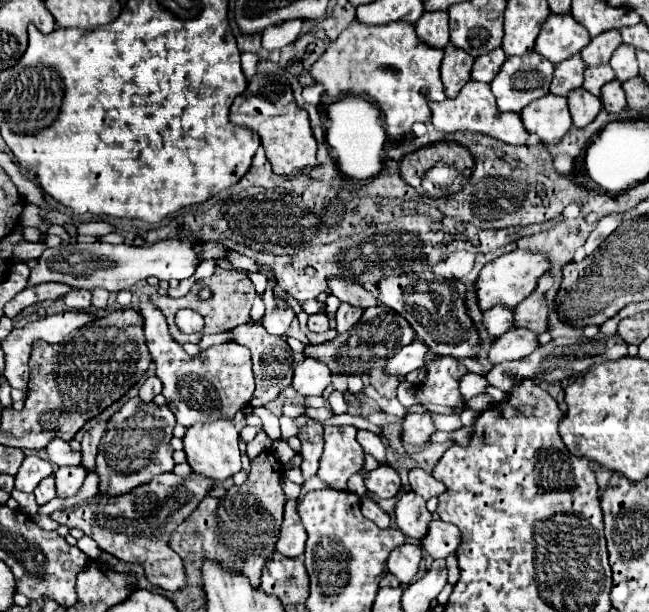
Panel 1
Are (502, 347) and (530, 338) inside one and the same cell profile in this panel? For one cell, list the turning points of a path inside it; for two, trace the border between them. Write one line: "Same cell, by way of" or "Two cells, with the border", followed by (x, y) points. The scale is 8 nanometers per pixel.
Same cell, by way of (517, 344)

